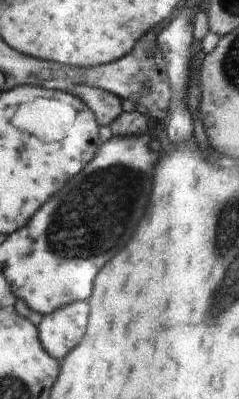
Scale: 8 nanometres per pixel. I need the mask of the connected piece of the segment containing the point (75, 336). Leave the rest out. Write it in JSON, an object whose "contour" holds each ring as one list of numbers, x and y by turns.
{"contour":[[86,301,70,303,52,314,43,315,38,324,40,340,56,360,63,359,82,340,88,323]]}

